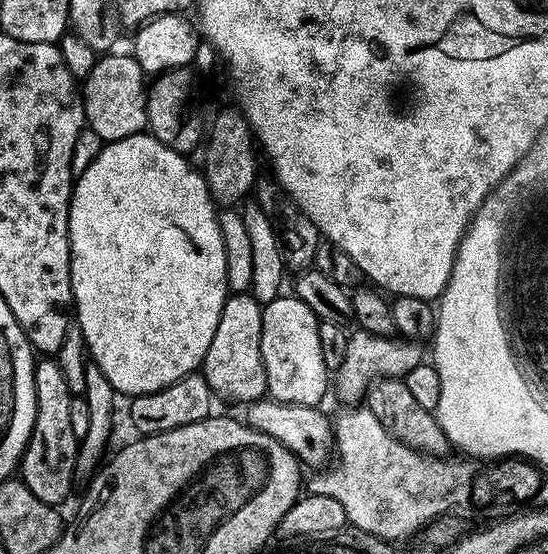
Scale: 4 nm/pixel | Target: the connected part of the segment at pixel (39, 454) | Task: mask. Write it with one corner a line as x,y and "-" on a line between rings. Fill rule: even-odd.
40,359
34,365
36,388
36,418
30,439
18,466
19,480
34,491
34,496
47,505
63,506
63,501
72,493
76,481
76,451
78,439
70,424
70,403
73,394
68,393
68,381
55,365
55,360

